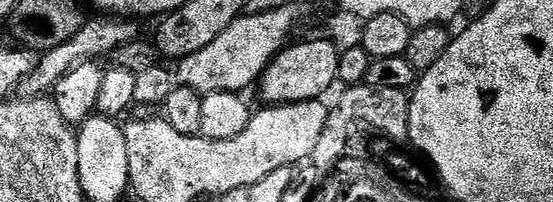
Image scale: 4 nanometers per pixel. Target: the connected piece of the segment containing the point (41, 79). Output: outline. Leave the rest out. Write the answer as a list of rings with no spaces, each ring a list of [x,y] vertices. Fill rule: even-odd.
[[[96,16],[89,17],[83,28],[71,38],[66,44],[58,44],[58,48],[45,50],[36,59],[36,66],[32,74],[19,88],[18,94],[21,99],[42,98],[51,95],[52,89],[74,68],[93,60],[107,59],[122,44],[130,44],[141,37],[139,21],[123,16]]]

